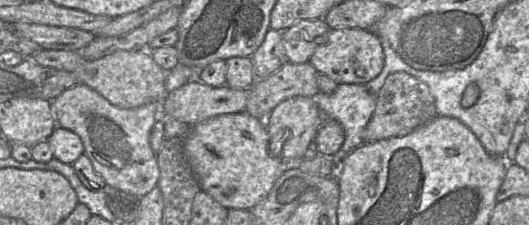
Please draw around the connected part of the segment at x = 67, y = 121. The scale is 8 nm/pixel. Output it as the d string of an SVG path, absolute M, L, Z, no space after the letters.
M78 83L52 101L57 127L76 133L84 145L84 154L108 189L115 189L135 198L142 198L157 186L159 167L157 155L150 146L150 133L160 118L160 105L146 103L133 109L112 105L85 84Z

